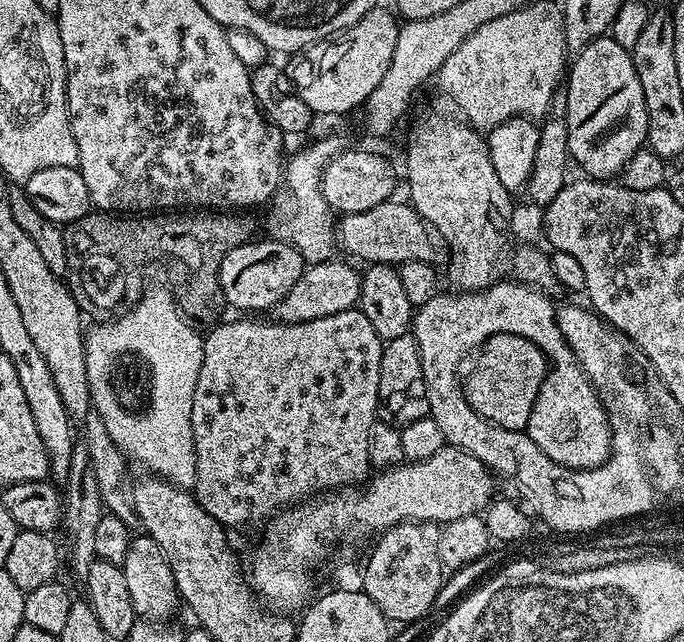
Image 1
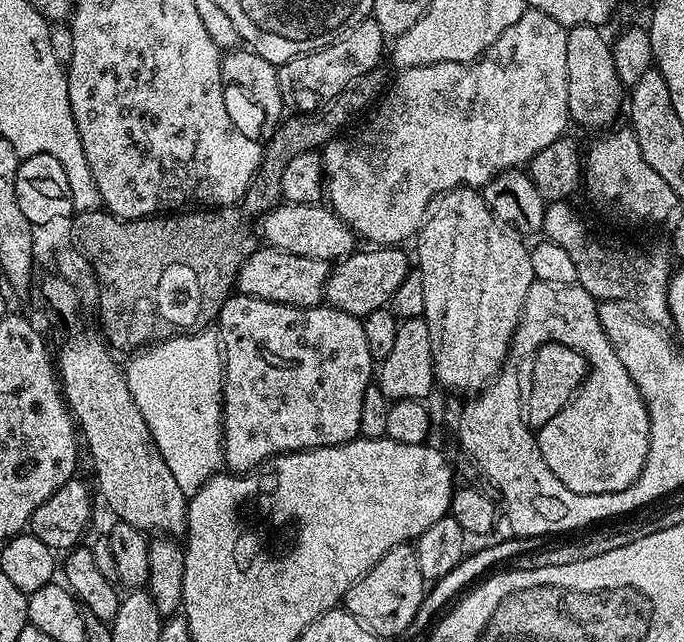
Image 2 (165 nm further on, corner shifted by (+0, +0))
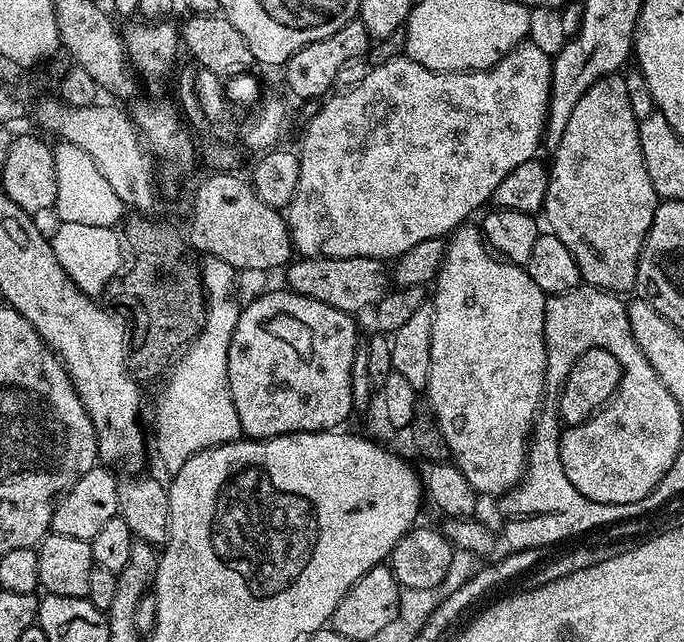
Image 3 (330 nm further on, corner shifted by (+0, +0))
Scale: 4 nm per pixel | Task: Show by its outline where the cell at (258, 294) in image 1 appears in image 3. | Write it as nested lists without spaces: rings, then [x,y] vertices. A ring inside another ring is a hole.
[[[309,256],[296,258],[287,265],[287,287],[299,296],[314,298],[334,306],[349,314],[357,314],[365,308],[371,309],[390,288],[390,272],[385,261],[355,256],[354,258],[330,258],[329,256]]]

